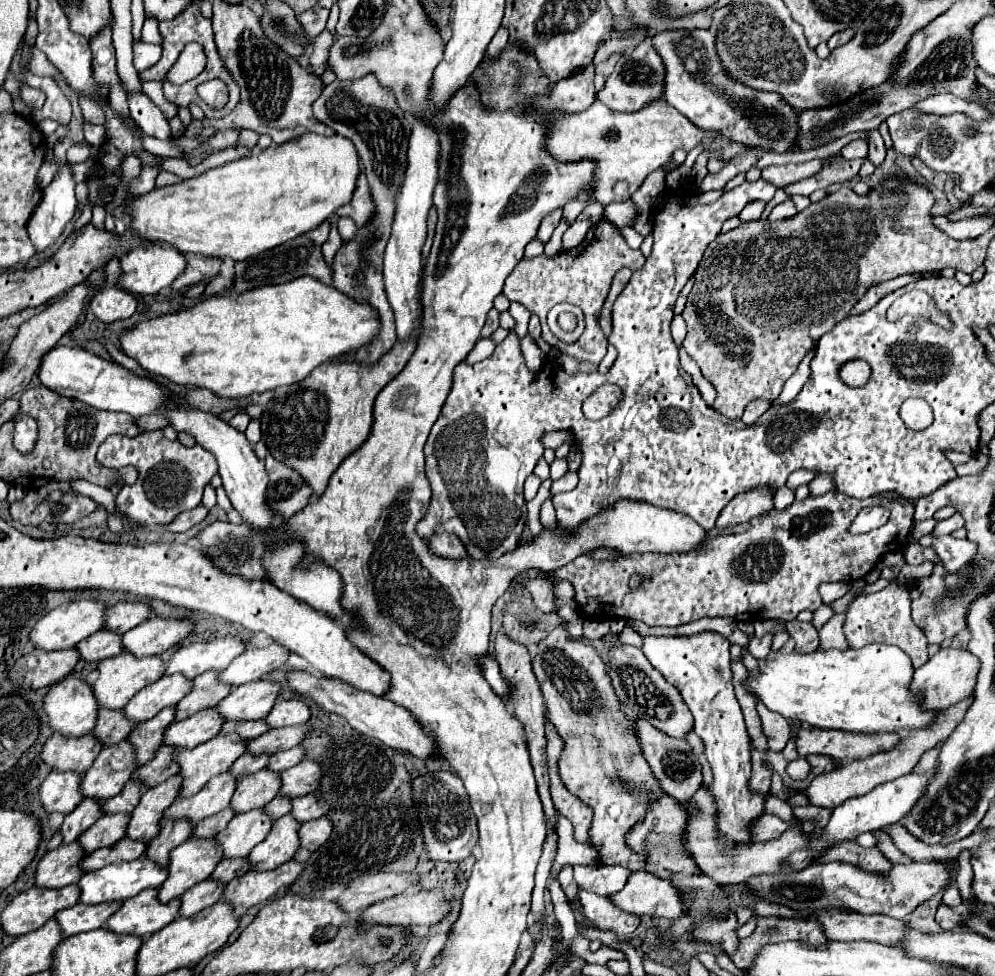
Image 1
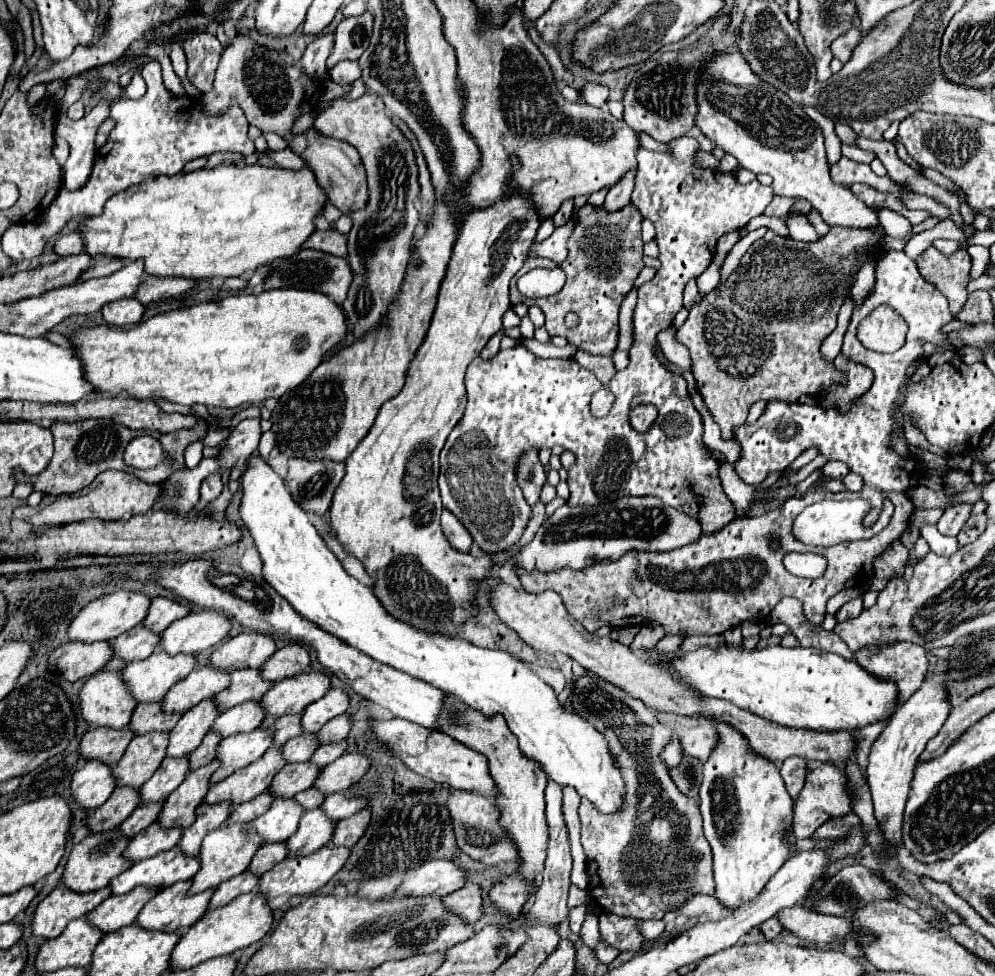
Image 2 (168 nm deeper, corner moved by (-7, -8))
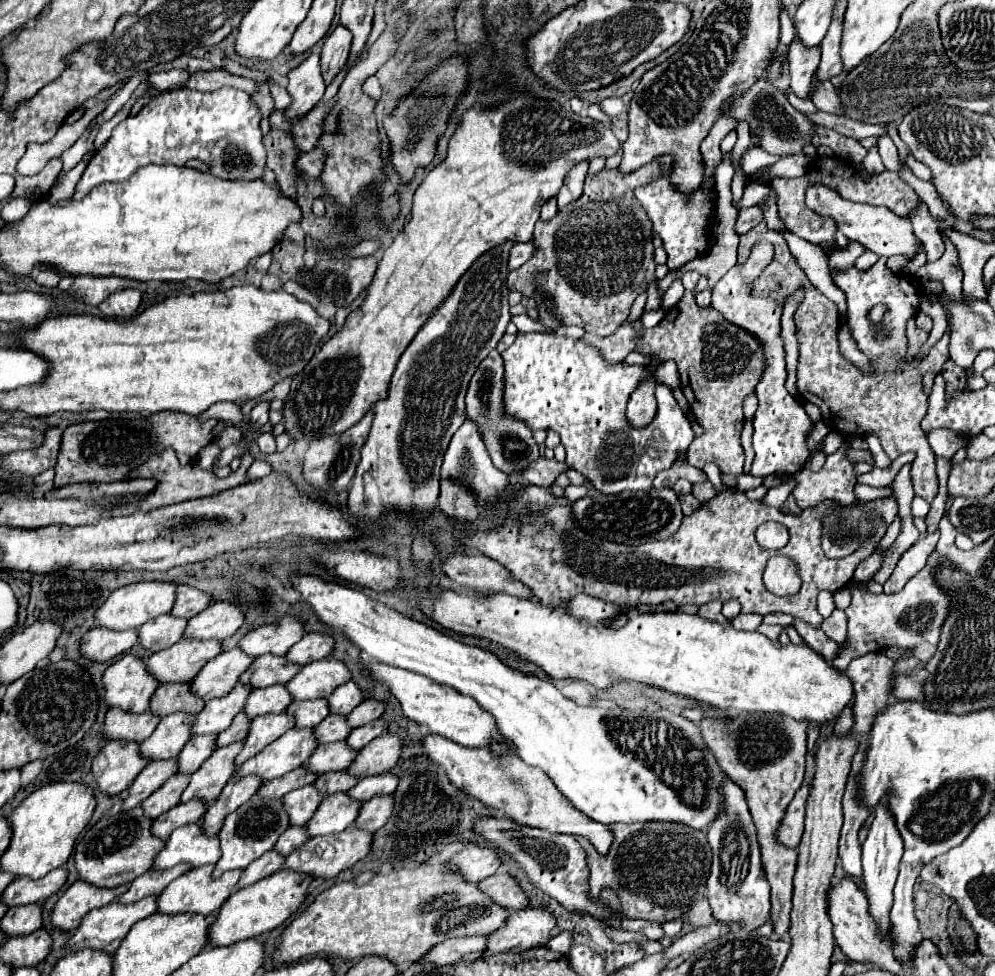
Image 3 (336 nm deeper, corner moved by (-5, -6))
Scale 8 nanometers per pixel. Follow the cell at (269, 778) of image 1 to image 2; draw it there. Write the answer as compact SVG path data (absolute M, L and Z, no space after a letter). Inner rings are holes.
M292 763L292 765L284 765L272 779L268 793L274 799L292 799L296 793L306 791L312 787L316 775L318 775L318 767L312 767L310 763Z

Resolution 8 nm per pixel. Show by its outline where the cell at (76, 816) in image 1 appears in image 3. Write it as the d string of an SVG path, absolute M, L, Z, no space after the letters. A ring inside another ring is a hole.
M178 757L152 761L148 767L142 769L142 773L130 785L130 795L124 799L122 809L140 807L148 795L152 795L168 777L172 777L176 773L178 773Z

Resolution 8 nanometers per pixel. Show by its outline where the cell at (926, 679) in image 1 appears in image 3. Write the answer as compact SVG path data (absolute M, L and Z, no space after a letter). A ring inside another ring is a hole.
M884 805L880 809L876 809L874 813L874 823L870 827L868 839L862 845L862 865L864 865L864 883L866 883L866 897L870 903L870 913L872 919L878 923L878 933L888 939L888 925L890 925L890 909L892 909L892 889L896 883L896 875L898 875L898 863L902 859L904 853L904 843L900 841L900 833L896 829L896 823L890 815L888 809L884 809Z

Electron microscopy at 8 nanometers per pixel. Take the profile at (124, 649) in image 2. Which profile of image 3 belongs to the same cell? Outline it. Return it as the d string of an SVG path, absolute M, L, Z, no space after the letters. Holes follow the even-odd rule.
M160 615L148 623L144 623L138 629L140 635L140 645L144 645L150 651L162 651L174 643L178 643L184 637L184 625L188 621L180 619L180 617L172 617L168 615Z

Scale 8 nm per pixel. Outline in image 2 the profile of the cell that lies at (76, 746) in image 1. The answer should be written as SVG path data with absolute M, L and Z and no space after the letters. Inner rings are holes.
M124 727L120 731L88 729L78 745L78 753L86 761L100 761L106 765L116 765L132 737L134 737L134 733L128 727Z

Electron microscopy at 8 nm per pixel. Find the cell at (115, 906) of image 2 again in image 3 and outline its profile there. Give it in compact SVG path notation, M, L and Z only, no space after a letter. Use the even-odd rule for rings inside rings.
M174 865L172 869L150 869L144 875L140 875L138 879L132 881L130 889L118 897L120 903L134 903L140 901L144 897L162 893L174 879L178 879L182 873L190 871L192 865Z

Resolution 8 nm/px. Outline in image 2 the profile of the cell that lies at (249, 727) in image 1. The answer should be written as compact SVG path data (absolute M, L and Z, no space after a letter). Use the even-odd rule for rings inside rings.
M286 715L276 719L276 723L270 727L274 731L274 745L284 745L286 741L302 735L300 727L300 715Z

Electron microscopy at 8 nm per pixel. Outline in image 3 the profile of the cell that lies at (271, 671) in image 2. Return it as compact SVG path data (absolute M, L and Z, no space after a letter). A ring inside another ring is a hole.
M306 633L306 635L302 637L302 641L298 641L298 643L286 653L286 659L292 661L292 663L298 663L298 665L302 667L302 665L308 665L308 663L312 663L312 661L330 657L330 653L334 651L334 645L336 645L336 639L334 639L332 635Z

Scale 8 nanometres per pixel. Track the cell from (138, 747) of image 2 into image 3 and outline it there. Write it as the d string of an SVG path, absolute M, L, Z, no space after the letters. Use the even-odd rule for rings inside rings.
M172 713L168 717L162 717L156 731L140 743L140 751L154 761L176 757L192 737L194 723L196 715L192 713Z

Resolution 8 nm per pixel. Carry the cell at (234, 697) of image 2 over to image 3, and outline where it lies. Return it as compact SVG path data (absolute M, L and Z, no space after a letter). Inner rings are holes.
M262 655L240 677L240 683L248 683L254 689L270 687L274 683L288 683L298 673L298 669L300 667L298 665L290 665L290 661L286 661L286 657Z

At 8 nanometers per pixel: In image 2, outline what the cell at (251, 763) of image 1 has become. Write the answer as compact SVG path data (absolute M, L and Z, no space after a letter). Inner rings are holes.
M300 735L300 737L290 739L288 743L284 743L284 747L282 747L282 759L286 763L304 763L314 753L314 749L318 745L320 743L316 741L314 735Z

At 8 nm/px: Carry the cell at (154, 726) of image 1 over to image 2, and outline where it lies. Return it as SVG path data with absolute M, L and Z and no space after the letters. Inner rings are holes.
M206 699L186 713L182 713L180 721L170 731L166 755L168 757L182 757L190 755L202 741L202 737L210 731L210 723L216 719L218 711L214 709L214 701Z

